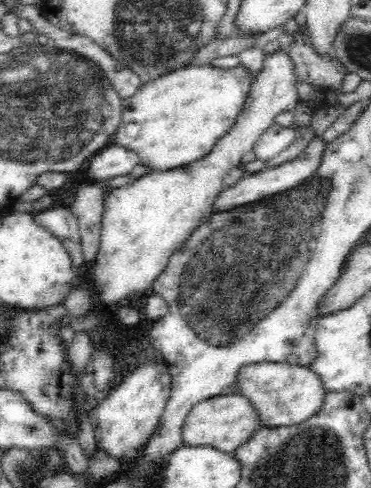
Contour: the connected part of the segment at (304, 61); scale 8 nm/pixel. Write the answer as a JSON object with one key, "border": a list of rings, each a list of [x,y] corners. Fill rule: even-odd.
{"border":[[[295,20],[288,21],[286,24],[287,31],[283,33],[276,42],[266,43],[263,47],[264,54],[270,54],[272,51],[276,49],[284,49],[288,55],[290,55],[290,59],[292,59],[292,63],[294,63],[294,73],[296,73],[296,80],[308,83],[316,91],[320,91],[325,94],[326,98],[321,100],[320,103],[313,108],[312,111],[316,110],[316,108],[324,107],[330,101],[330,92],[337,88],[341,88],[343,84],[343,78],[346,76],[346,73],[349,70],[338,60],[338,58],[334,56],[322,56],[315,51],[315,48],[312,46],[312,41],[308,32],[308,26],[299,26],[296,24]]]}

